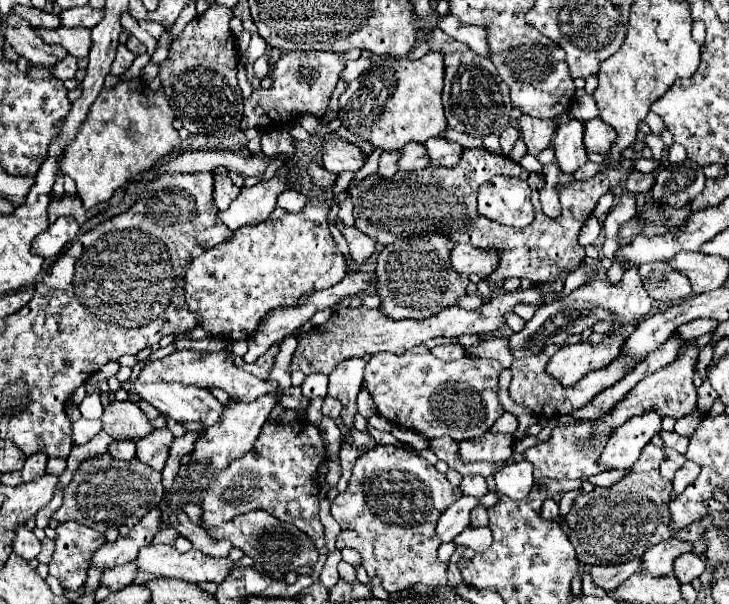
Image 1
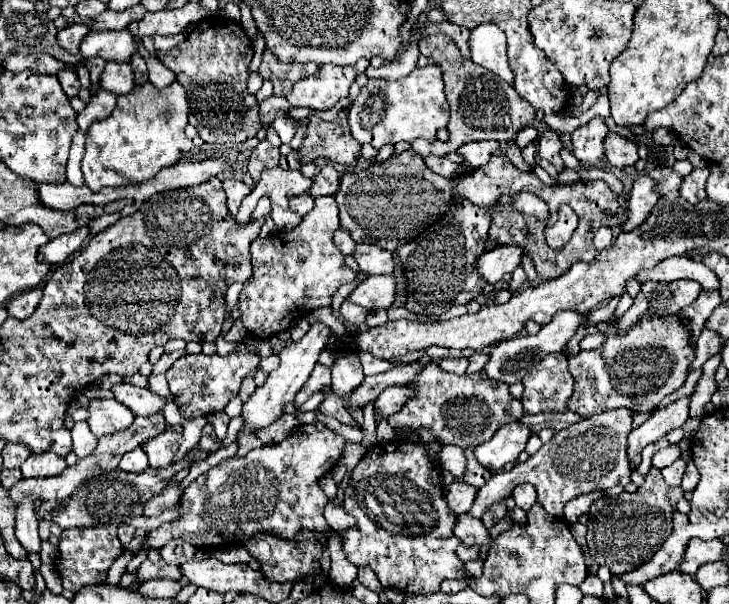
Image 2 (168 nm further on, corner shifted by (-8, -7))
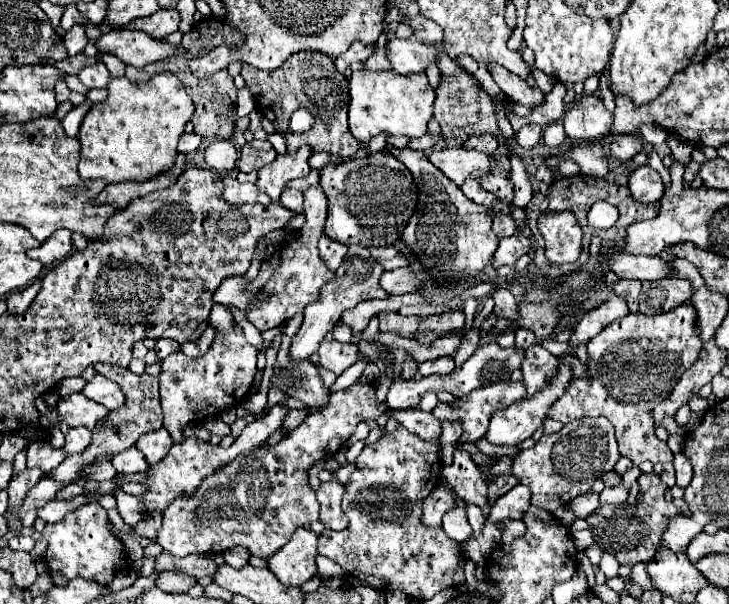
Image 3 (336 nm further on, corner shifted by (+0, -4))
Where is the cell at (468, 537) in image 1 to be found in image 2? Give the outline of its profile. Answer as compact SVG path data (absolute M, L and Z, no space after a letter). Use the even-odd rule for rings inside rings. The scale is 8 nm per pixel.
M462 514L462 516L458 516L456 526L454 526L454 534L456 534L456 536L462 540L462 544L466 544L466 546L472 546L472 544L478 544L478 546L490 544L488 528L482 524L482 520L472 518L472 514Z

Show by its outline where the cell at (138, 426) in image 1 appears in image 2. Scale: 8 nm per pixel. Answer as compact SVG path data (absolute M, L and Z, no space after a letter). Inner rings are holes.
M90 400L88 426L98 438L118 430L126 430L134 422L134 414L116 400Z

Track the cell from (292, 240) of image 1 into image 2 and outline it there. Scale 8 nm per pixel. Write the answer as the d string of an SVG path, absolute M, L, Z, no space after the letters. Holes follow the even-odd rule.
M320 196L316 198L314 210L304 216L302 224L286 232L286 240L282 234L276 234L266 240L258 238L250 246L254 274L250 280L246 280L238 306L242 310L240 320L254 336L270 338L282 330L288 330L308 312L330 306L332 294L342 284L356 280L356 274L344 264L342 252L332 242L332 234L338 228L340 220L336 198Z

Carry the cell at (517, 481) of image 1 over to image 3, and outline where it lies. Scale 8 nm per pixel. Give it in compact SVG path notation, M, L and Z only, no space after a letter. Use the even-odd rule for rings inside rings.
M516 485L506 495L502 495L490 509L490 523L498 523L502 519L522 519L526 509L530 507L530 491L524 485Z

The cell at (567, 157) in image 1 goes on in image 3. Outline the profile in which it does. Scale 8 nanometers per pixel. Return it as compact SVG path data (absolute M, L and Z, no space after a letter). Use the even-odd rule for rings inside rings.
M584 95L566 115L564 115L564 129L566 137L572 143L598 143L610 133L612 127L612 113L602 105L598 95Z

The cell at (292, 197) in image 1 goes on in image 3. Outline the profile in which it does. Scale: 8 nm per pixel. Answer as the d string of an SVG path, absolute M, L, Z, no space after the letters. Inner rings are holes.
M284 189L282 191L280 205L284 205L286 209L290 209L294 213L302 213L302 203L304 203L302 191L296 191L296 189Z

